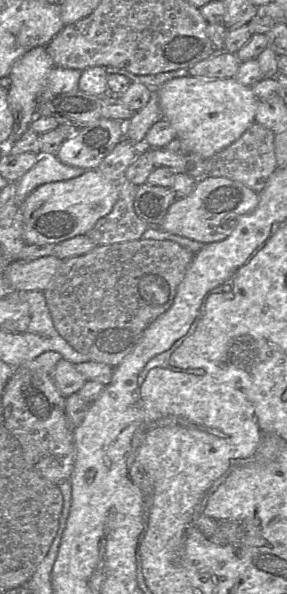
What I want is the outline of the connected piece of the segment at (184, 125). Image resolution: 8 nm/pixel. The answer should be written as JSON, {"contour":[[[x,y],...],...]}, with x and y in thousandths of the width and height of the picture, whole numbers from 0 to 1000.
{"contour":[[[624,130],[551,150],[568,200],[610,217],[659,258],[725,268],[819,239],[889,205],[899,165],[875,146],[808,131]]]}

